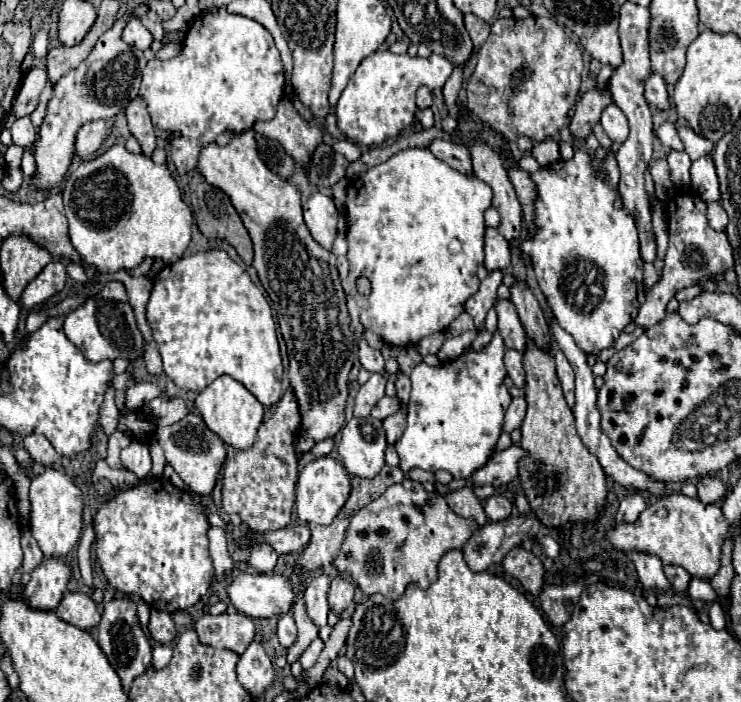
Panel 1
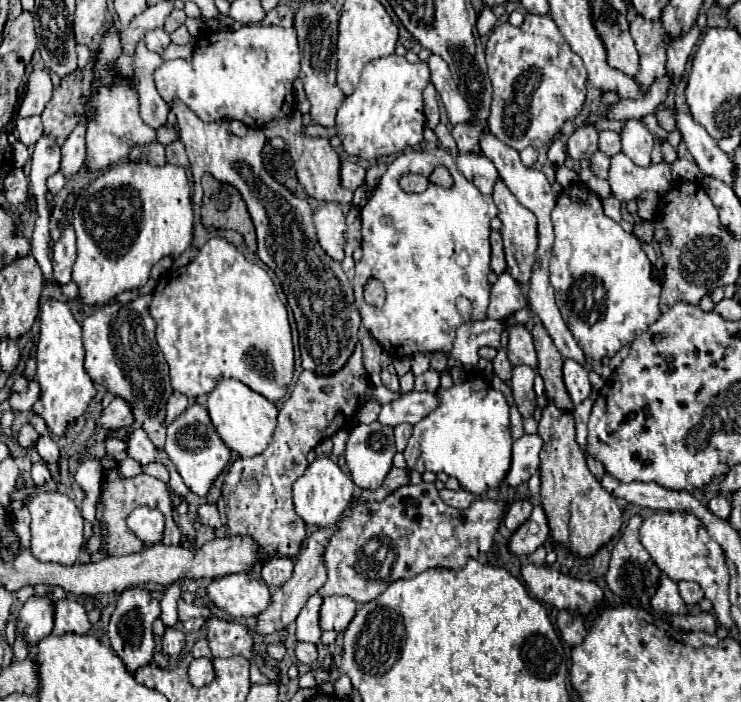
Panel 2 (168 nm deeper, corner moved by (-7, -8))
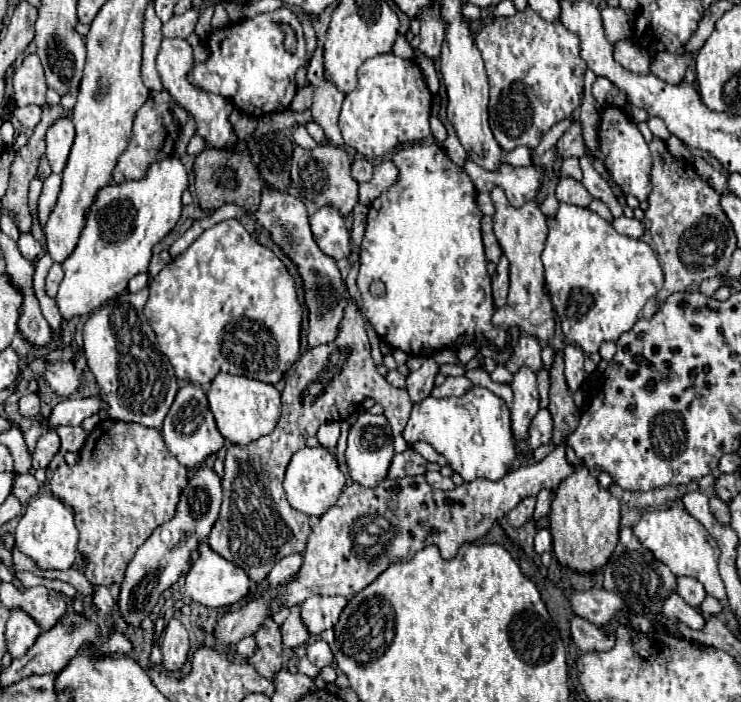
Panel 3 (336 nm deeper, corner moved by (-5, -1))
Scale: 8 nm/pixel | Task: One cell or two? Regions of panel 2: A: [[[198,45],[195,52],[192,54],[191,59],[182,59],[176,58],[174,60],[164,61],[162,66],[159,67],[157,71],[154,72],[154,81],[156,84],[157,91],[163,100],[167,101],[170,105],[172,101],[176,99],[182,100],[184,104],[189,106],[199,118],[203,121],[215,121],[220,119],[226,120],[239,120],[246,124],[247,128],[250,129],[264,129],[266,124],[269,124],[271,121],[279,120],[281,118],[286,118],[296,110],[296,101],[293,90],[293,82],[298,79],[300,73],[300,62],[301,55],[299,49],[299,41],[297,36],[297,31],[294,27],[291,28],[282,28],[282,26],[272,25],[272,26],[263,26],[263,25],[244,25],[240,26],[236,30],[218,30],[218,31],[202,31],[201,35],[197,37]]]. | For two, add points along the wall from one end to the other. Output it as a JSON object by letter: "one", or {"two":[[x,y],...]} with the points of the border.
{"A":"one"}

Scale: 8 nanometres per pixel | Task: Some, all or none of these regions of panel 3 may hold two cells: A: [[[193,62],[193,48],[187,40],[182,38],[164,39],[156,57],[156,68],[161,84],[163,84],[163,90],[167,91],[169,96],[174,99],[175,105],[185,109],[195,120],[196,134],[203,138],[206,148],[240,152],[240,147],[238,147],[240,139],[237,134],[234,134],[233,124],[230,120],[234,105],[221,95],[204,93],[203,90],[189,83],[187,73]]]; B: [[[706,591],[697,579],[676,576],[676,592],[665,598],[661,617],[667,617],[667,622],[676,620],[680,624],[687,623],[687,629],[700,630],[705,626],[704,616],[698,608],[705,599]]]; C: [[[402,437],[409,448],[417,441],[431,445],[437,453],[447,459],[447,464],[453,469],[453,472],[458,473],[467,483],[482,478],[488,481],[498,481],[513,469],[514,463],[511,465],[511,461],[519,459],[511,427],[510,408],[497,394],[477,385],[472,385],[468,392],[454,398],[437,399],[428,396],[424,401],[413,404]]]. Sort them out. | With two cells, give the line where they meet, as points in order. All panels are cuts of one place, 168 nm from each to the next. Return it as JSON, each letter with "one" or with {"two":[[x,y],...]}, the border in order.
{"A":"one","B":{"two":[[675,592],[687,603],[697,608]]},"C":"one"}

